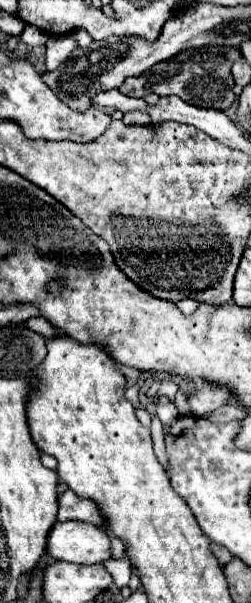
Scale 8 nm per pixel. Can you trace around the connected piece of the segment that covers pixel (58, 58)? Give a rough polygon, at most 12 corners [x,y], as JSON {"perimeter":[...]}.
{"perimeter":[[75,33],[49,37],[47,71],[55,71],[77,47]]}

